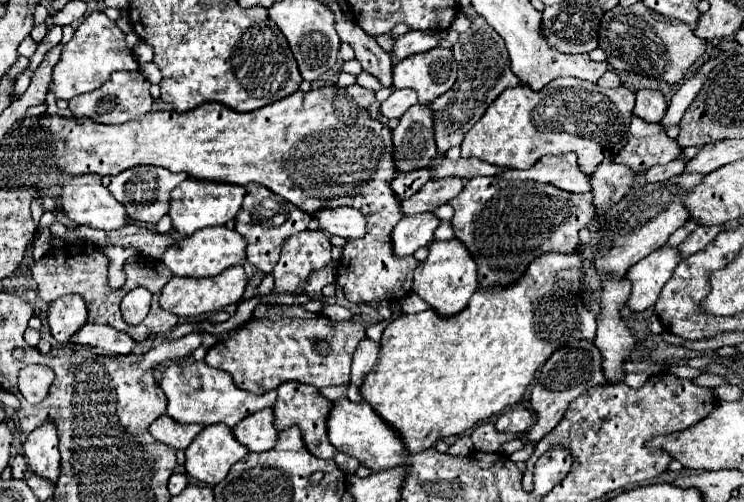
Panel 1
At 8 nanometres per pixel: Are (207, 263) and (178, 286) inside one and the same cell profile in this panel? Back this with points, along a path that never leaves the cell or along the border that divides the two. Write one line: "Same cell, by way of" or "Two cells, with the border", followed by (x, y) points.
Two cells, with the border (174, 276), (192, 278), (214, 277), (215, 275), (224, 272), (224, 270), (231, 268), (233, 265), (243, 266)

